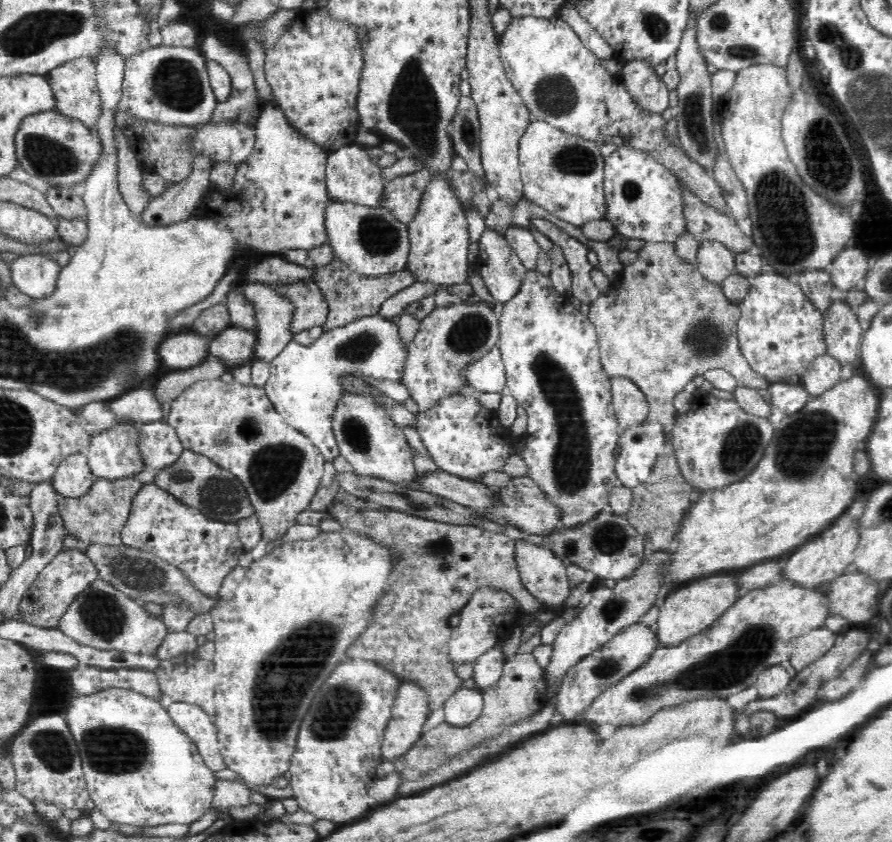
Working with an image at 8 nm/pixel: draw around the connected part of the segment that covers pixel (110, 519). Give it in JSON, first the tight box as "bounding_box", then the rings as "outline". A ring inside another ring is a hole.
{"bounding_box":[58,477,144,547],"outline":[[[134,477],[116,480],[96,478],[90,491],[82,497],[58,496],[59,516],[63,520],[66,534],[83,542],[85,547],[120,546],[122,544],[121,530],[132,514],[133,501],[144,486],[142,481],[136,480]]]}

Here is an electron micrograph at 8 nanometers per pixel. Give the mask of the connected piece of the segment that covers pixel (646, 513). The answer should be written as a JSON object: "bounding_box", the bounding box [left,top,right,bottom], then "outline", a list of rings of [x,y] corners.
{"bounding_box":[624,438,697,552],"outline":[[[670,438],[670,446],[667,447],[665,455],[657,461],[653,471],[650,472],[649,480],[633,490],[631,507],[624,516],[638,534],[642,535],[645,551],[656,552],[670,549],[675,542],[676,532],[680,530],[680,522],[686,515],[686,510],[697,499],[695,489],[686,482],[679,469],[675,451],[672,450],[672,438]]]}

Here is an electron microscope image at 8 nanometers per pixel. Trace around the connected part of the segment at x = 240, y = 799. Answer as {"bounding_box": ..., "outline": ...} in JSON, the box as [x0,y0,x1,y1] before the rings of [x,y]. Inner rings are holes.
{"bounding_box":[213,780,252,820],"outline":[[[217,780],[214,788],[213,808],[218,811],[218,820],[228,818],[229,810],[235,806],[245,807],[250,803],[252,791],[242,782],[235,780]]]}

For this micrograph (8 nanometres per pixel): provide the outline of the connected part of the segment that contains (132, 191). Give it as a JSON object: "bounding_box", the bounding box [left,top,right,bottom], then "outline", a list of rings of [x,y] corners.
{"bounding_box":[115,127,152,215],"outline":[[[118,127],[115,128],[115,139],[118,157],[119,191],[124,202],[134,215],[142,215],[152,202],[148,189],[145,188],[144,167],[140,160],[134,156],[129,140]]]}

